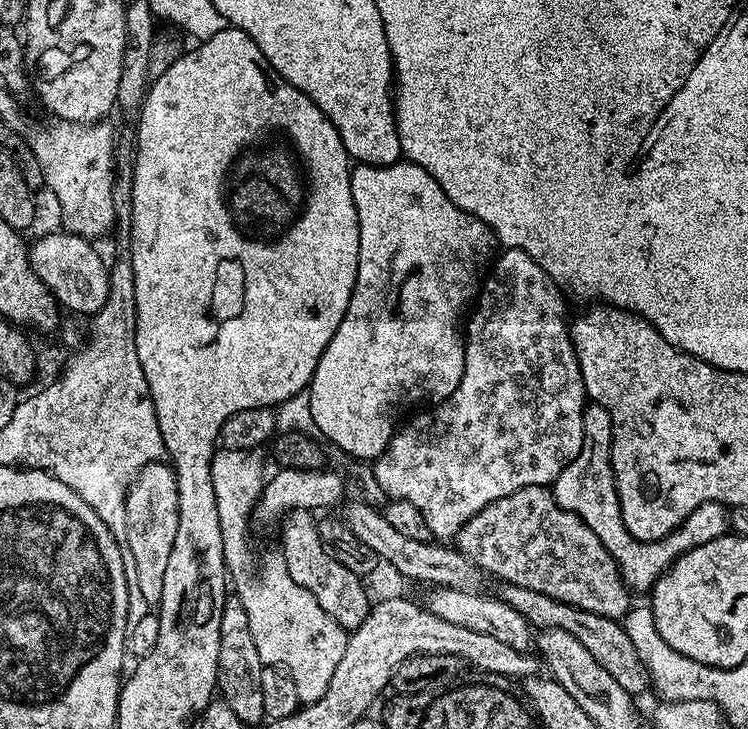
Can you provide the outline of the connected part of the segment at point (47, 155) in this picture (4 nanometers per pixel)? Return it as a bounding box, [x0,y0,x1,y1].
[30,118,118,242]

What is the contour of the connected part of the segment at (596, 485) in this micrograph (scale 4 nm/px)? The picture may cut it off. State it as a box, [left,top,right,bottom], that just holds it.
[551,441,672,576]

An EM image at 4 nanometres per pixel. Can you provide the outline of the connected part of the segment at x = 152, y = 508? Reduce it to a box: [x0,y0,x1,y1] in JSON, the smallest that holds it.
[126,462,180,606]

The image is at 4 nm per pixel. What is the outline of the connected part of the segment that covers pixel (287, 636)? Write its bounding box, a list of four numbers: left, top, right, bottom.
[212,448,349,705]

